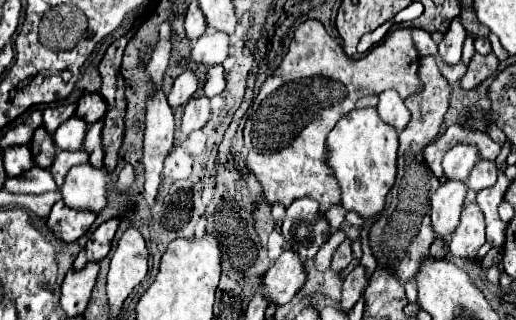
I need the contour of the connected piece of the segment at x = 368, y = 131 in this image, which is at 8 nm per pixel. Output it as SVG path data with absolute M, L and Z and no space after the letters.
M377 108L353 110L337 122L327 136L327 164L339 182L345 210L355 210L359 216L369 218L385 208L387 192L395 184L397 146L397 130L381 122Z

